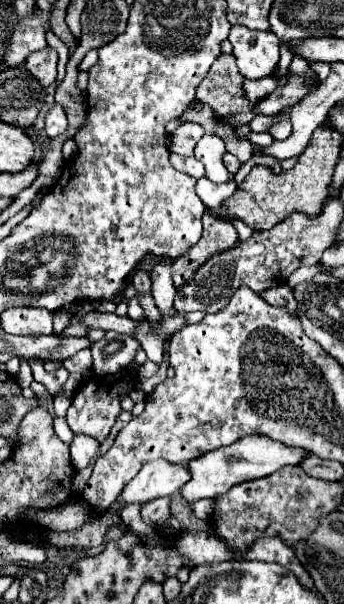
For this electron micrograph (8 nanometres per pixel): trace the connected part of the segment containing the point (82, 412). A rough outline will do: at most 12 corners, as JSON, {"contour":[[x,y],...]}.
{"contour":[[133,368],[93,376],[95,392],[75,392],[69,428],[103,442],[135,390]]}

